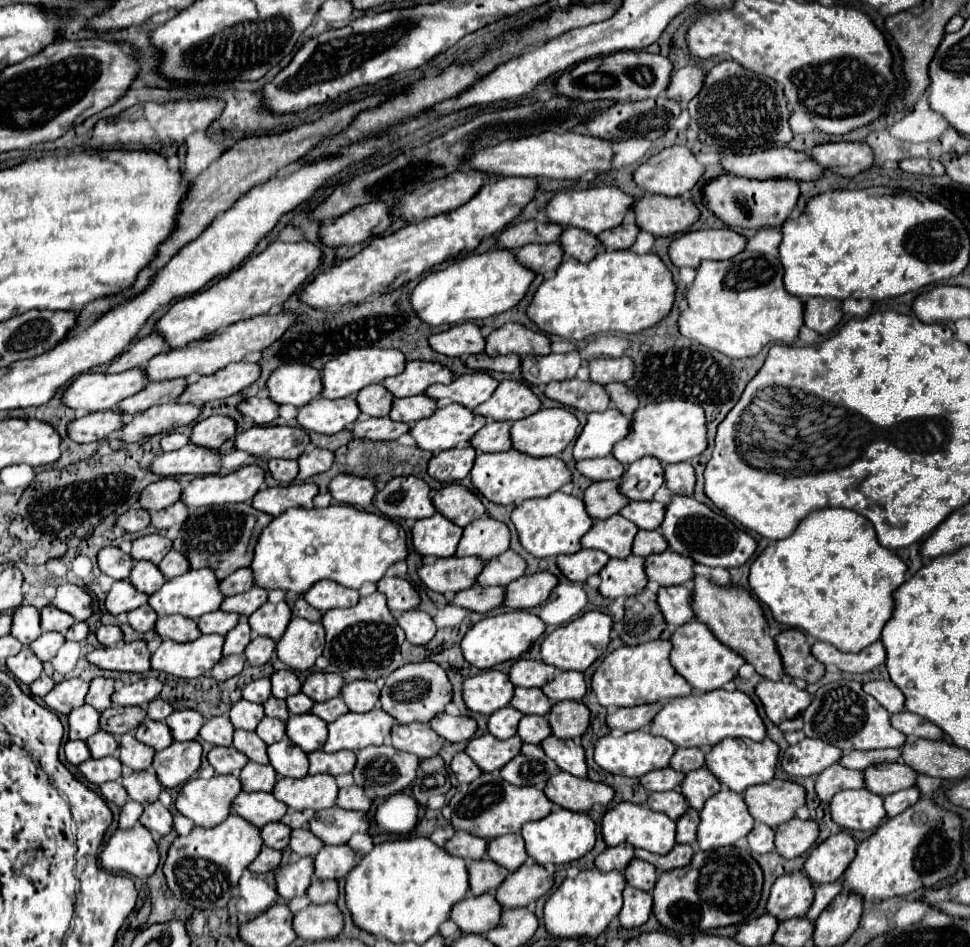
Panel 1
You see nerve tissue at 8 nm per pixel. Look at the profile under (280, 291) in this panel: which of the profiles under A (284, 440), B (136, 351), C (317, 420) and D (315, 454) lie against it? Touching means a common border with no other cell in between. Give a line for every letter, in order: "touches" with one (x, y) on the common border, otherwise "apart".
A: apart
B: touches (160, 337)
C: apart
D: apart

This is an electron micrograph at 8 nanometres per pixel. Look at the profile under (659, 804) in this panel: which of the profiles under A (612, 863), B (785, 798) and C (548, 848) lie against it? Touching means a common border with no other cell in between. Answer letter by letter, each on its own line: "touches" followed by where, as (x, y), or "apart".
A: apart
B: apart
C: apart

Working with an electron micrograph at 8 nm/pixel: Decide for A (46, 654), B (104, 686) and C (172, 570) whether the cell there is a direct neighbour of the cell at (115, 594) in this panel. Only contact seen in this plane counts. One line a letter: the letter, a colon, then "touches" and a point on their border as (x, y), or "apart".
A: apart
B: apart
C: apart

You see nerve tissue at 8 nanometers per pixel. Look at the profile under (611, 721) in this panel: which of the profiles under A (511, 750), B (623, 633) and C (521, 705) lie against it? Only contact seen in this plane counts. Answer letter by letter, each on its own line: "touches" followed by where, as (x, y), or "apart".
A: apart
B: apart
C: apart

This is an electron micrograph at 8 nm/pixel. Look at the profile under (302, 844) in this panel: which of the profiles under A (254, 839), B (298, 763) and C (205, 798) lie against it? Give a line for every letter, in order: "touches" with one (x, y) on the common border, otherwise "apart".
A: apart
B: apart
C: apart

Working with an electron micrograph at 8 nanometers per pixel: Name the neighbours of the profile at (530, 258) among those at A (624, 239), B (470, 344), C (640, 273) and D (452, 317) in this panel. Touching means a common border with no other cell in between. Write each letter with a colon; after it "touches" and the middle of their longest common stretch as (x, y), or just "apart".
A: apart
B: apart
C: touches (556, 268)
D: touches (522, 264)

